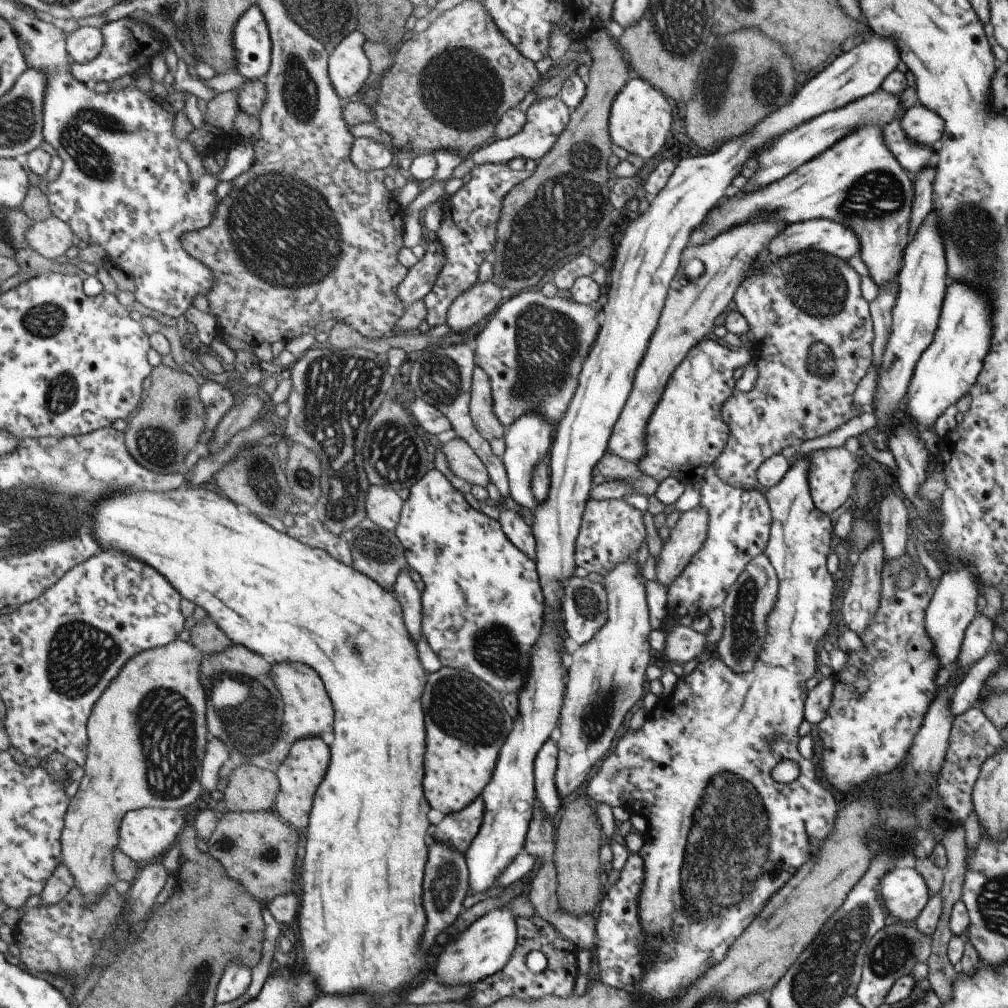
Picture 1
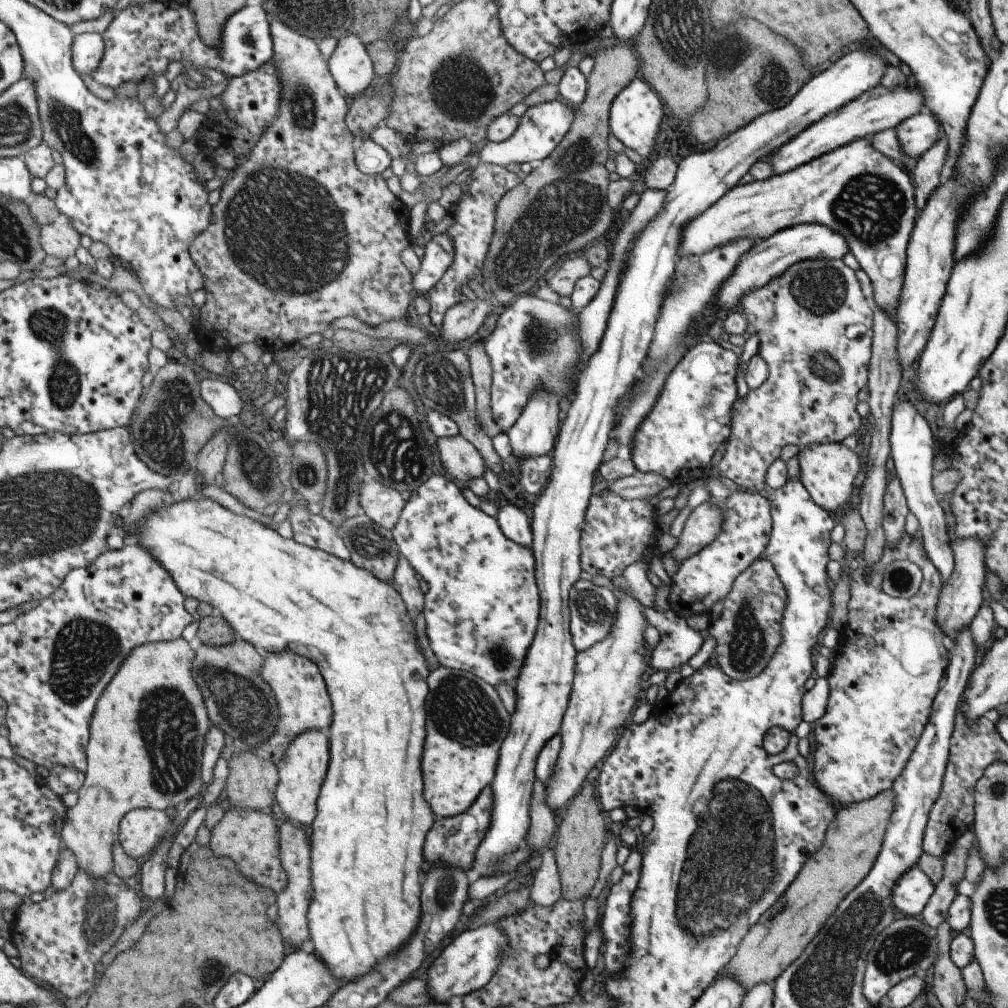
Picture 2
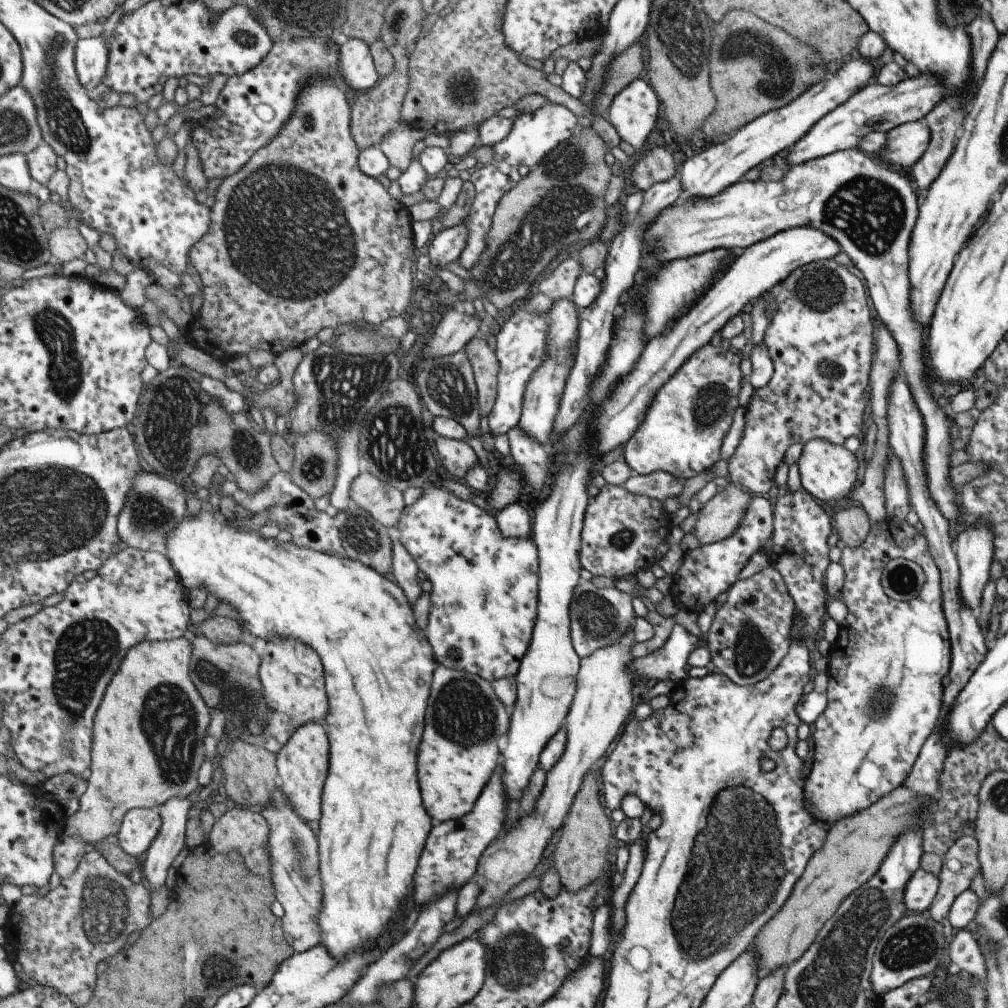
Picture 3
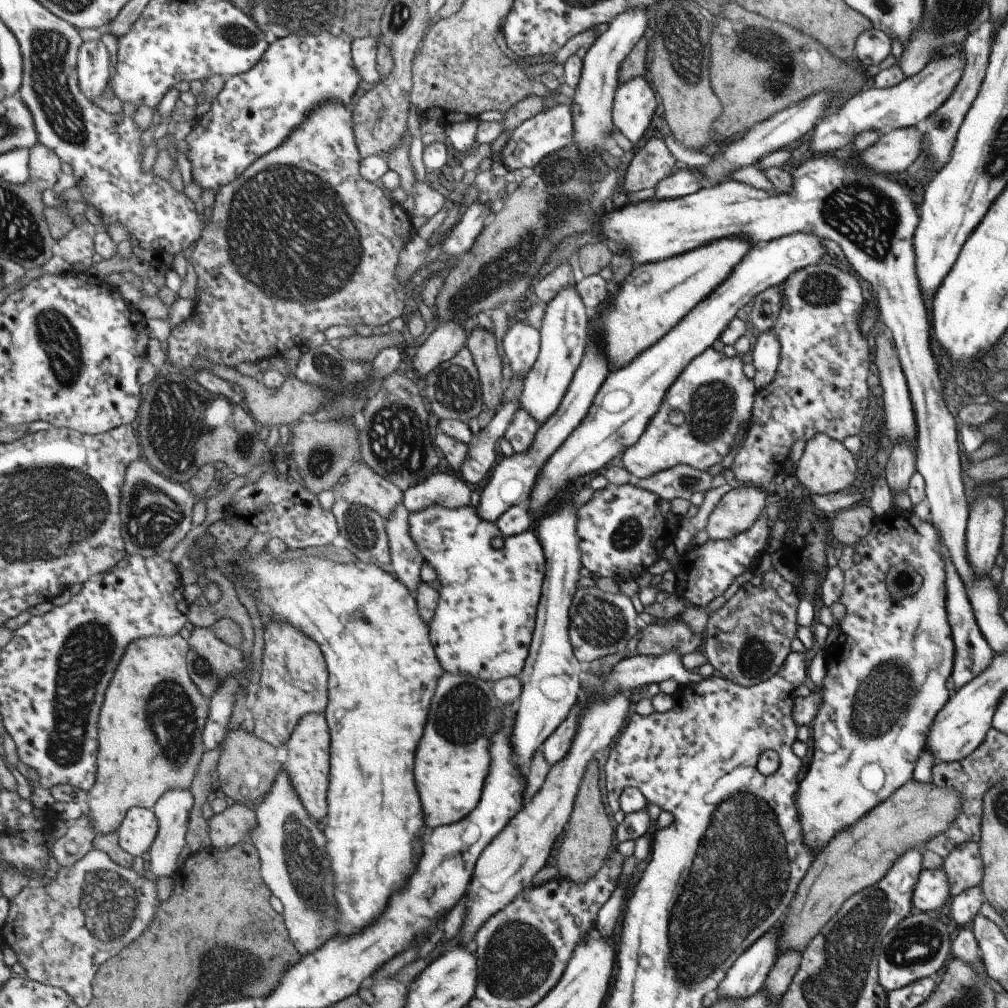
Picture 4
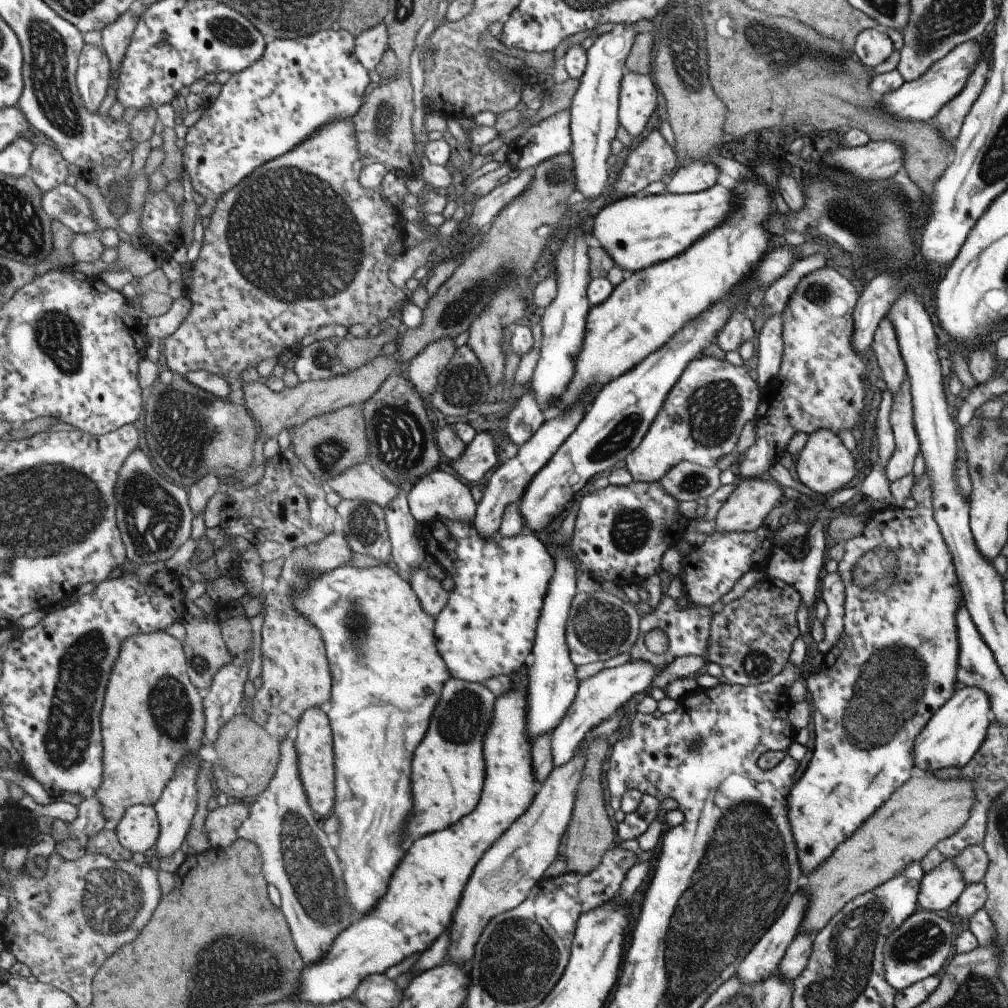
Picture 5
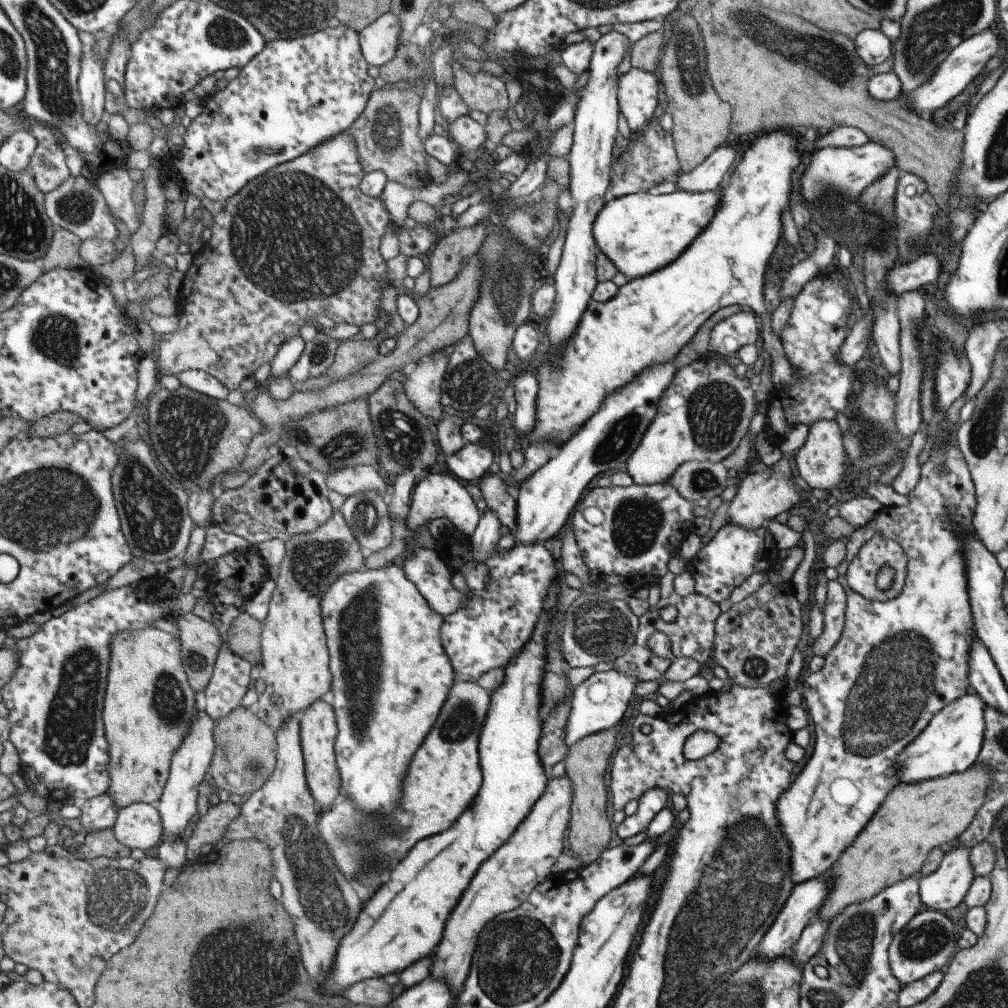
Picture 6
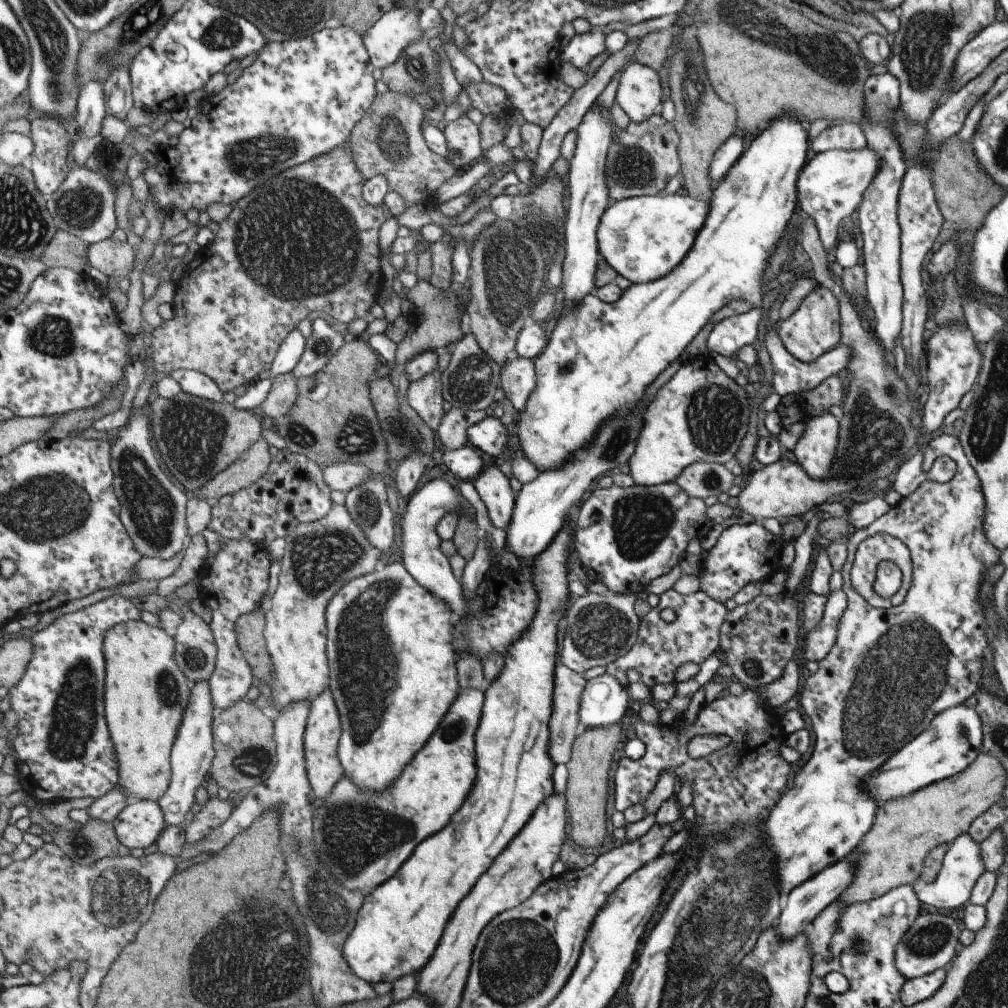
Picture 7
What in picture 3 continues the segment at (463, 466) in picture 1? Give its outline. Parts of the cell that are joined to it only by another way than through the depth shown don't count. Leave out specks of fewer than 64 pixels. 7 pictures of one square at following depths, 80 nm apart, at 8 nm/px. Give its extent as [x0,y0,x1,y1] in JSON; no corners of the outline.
[436,437,481,479]

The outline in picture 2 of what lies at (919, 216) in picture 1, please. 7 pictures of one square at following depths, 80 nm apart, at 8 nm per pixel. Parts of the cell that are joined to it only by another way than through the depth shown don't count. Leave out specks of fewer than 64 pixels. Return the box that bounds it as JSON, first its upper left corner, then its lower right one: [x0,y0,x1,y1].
[910,125,947,215]

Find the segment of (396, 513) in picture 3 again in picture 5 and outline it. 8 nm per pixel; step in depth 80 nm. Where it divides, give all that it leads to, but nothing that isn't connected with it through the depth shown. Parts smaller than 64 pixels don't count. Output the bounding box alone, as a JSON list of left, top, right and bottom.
[328,462,402,509]

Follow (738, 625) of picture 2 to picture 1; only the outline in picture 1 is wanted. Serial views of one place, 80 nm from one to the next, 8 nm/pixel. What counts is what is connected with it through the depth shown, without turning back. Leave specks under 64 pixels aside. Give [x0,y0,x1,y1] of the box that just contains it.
[715,554,777,674]

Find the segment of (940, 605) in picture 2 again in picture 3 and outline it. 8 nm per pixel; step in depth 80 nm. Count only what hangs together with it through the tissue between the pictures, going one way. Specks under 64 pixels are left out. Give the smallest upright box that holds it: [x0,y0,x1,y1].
[952,522,993,612]

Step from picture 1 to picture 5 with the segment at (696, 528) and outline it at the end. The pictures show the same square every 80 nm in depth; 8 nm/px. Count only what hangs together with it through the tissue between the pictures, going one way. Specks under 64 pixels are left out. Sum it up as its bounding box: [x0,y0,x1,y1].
[711,477,784,534]

